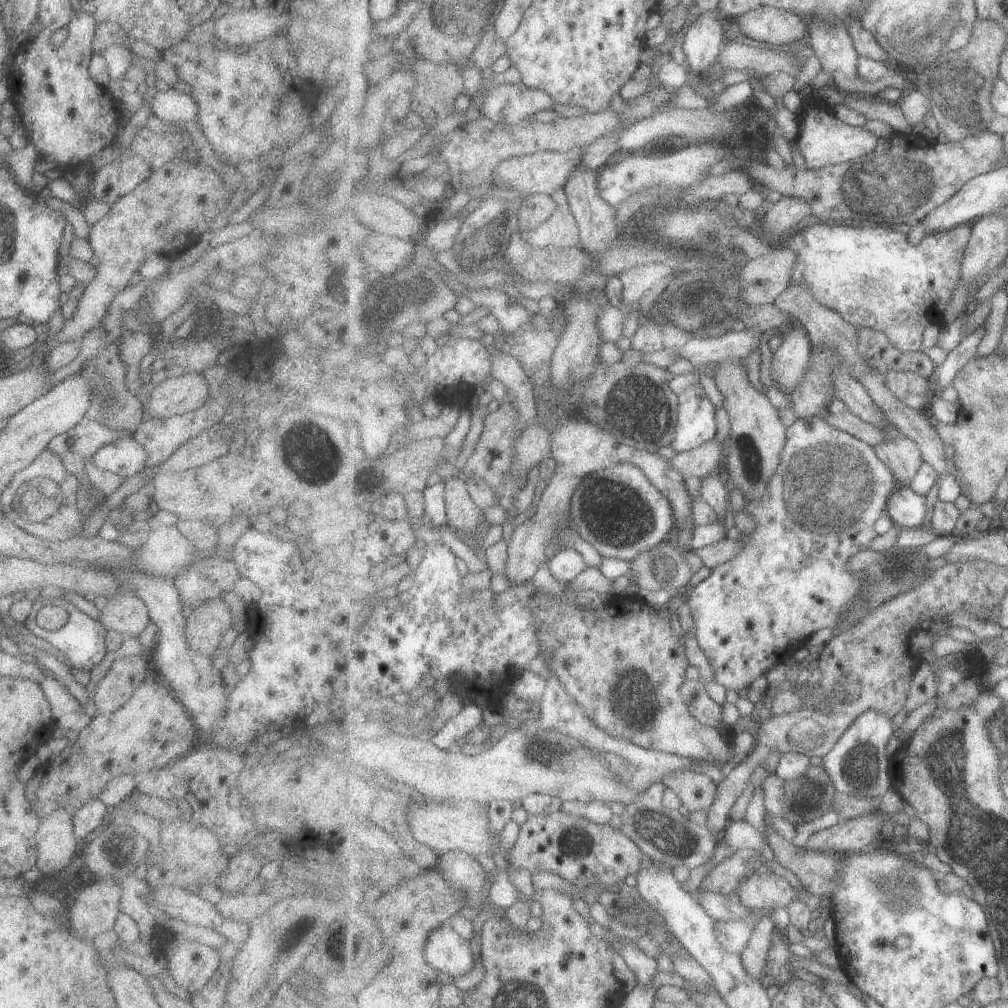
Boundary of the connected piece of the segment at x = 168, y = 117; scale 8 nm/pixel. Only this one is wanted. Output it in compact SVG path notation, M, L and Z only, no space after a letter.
M170 86L166 92L158 92L151 102L153 114L166 123L168 127L194 121L197 115L195 102L189 92L182 92Z

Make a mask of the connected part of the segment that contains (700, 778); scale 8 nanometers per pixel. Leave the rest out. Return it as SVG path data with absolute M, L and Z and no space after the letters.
M678 770L660 778L661 784L674 790L682 796L686 813L706 812L709 814L712 804L718 800L719 785L712 778L692 770Z

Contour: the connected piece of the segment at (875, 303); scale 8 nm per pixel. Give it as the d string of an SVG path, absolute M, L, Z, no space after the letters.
M818 222L788 238L783 246L794 248L800 254L793 277L794 288L799 289L805 283L817 299L840 312L846 322L873 330L880 328L880 332L886 332L899 350L914 353L923 350L926 334L934 322L938 322L939 328L946 322L946 310L957 296L957 289L961 284L963 263L973 236L973 228L973 224L965 223L951 230L929 233L920 244L913 244L909 234L896 232L887 223L874 228L852 228Z

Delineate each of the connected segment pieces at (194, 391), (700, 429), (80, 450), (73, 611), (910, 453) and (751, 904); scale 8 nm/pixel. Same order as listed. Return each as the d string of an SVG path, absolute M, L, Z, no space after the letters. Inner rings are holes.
M181 373L166 377L156 387L148 387L152 396L144 410L154 418L170 418L174 414L200 408L210 394L209 376L203 373Z
M688 373L678 375L670 382L672 390L674 390L681 399L679 424L675 433L674 441L671 443L672 449L679 451L694 451L713 442L716 438L716 406L710 400L702 378L698 374Z
M85 416L74 428L70 428L68 432L52 438L48 448L52 452L56 452L56 454L72 452L90 459L93 454L96 454L106 444L128 436L130 435L110 430L100 422Z
M35 594L31 596L31 603L32 607L28 618L25 620L25 627L30 630L39 653L46 651L55 653L60 650L60 652L70 660L70 667L72 669L74 668L74 670L76 670L76 668L78 668L78 670L84 670L84 672L88 672L88 670L91 671L96 664L102 662L102 658L104 658L107 653L106 638L104 637L107 630L103 627L103 624L100 621L83 613L80 609L74 606L74 604L62 598L62 596L60 598L54 598ZM46 605L63 607L69 614L68 623L56 631L48 631L40 627L36 622L36 614Z
M893 424L884 430L889 442L877 447L876 452L880 460L892 470L900 488L910 487L924 462L920 446L906 438Z
M756 870L748 874L739 889L741 902L750 910L772 911L774 909L788 909L797 900L796 890L781 875Z

